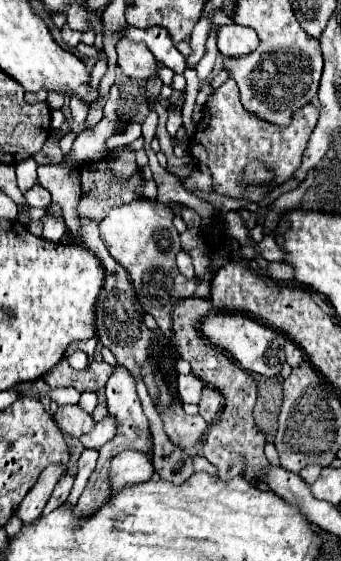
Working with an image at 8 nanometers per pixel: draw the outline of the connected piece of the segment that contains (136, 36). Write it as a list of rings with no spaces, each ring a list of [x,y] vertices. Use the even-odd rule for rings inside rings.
[[[124,26],[120,30],[120,38],[132,40],[132,42],[144,42],[150,52],[168,68],[174,72],[184,72],[186,58],[176,50],[170,34],[162,26],[150,26],[150,28],[136,28],[136,26]]]

